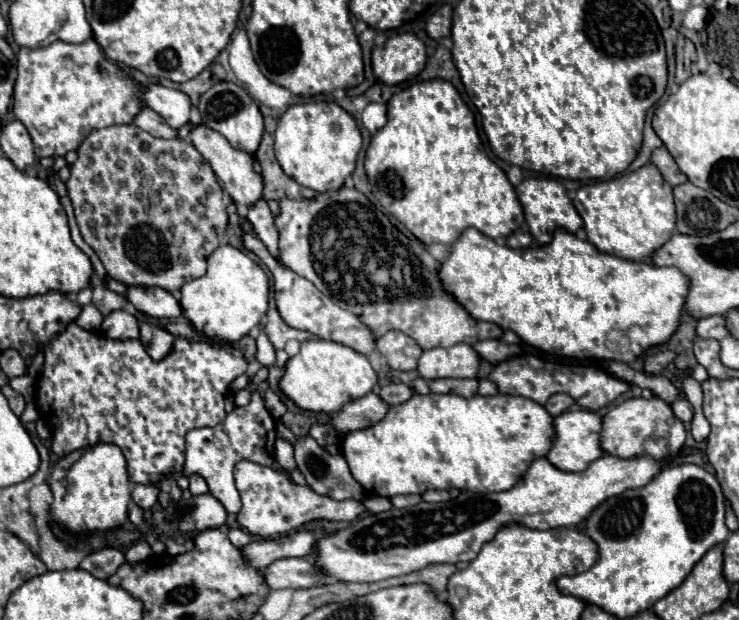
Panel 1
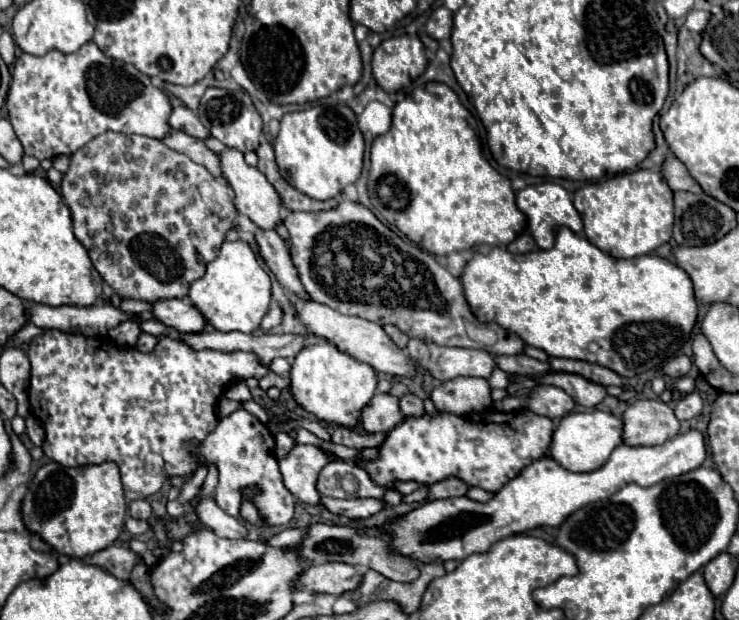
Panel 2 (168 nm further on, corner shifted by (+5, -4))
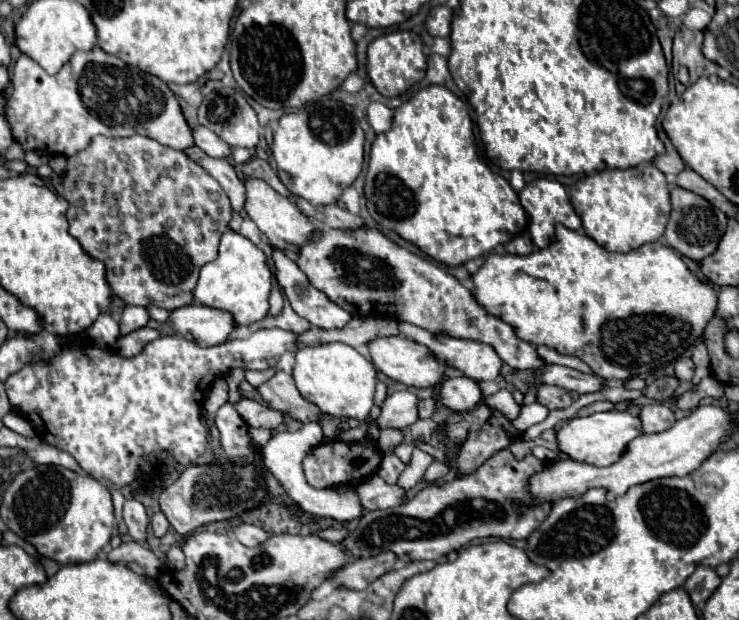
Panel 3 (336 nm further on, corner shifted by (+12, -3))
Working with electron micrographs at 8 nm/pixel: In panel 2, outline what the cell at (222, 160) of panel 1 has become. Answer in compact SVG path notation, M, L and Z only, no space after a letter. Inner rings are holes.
M233 148L221 154L221 166L223 166L223 176L227 178L227 182L231 184L233 192L235 192L235 206L237 206L239 214L245 214L263 230L275 230L283 222L283 218L281 218L283 202L281 202L279 192L269 184L269 180L257 168L247 166L243 160L243 152L233 150Z

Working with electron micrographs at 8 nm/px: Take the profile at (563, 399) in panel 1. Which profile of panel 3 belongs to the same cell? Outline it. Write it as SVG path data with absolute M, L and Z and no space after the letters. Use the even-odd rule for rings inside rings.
M540 385L536 393L536 401L542 403L544 407L552 409L564 409L570 407L580 395L576 391L568 391L562 387L552 387L552 385Z

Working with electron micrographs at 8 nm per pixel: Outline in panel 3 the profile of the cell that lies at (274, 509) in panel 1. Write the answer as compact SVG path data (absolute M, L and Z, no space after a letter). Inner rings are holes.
M378 475L360 483L356 487L356 493L358 493L358 499L366 511L396 507L404 501L404 491L398 485L384 483L382 477L378 477Z

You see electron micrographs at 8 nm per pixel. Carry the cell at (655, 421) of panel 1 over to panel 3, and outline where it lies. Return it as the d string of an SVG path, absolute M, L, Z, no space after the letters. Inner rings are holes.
M664 403L644 405L638 417L640 417L640 423L642 423L642 433L646 433L646 435L658 433L658 431L666 431L668 427L672 427L676 423L674 411L670 407L666 407ZM668 415L670 415L670 425L668 425Z

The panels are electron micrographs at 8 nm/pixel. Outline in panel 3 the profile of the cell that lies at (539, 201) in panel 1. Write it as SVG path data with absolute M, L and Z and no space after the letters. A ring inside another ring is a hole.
M534 179L520 193L520 203L530 215L528 233L536 247L548 247L554 239L554 225L562 223L568 229L578 231L582 227L580 217L574 213L566 189L558 181Z

